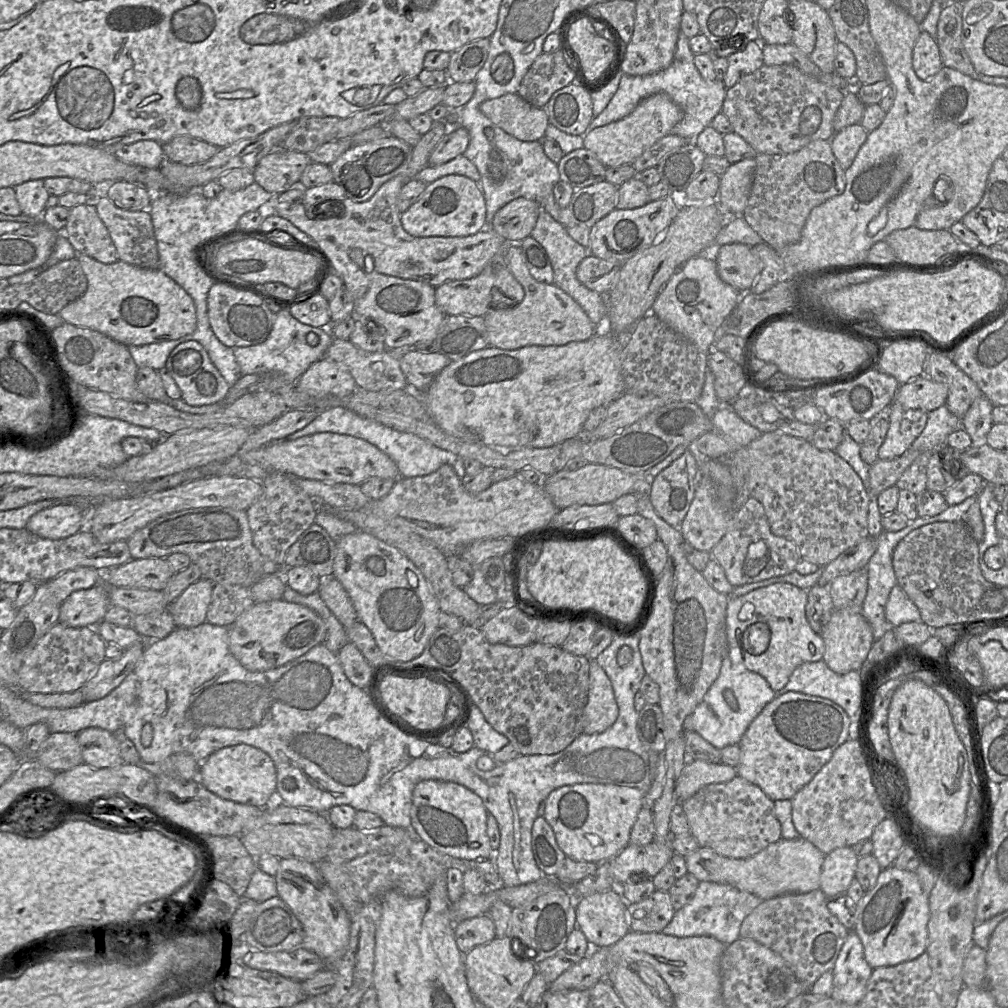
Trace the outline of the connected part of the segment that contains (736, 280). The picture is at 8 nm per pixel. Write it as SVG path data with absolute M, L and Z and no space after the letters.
M733 243L715 250L717 273L738 292L749 290L760 275L763 264L749 246Z

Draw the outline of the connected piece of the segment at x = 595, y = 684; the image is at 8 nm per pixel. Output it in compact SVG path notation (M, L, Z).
M590 660L588 700L582 712L582 733L598 734L617 719L619 709L613 687L603 668Z

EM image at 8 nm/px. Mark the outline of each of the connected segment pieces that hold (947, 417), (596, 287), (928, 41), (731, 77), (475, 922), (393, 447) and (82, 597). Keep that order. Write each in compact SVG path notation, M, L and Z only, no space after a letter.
M944 404L928 413L928 420L922 433L910 446L910 450L934 451L945 444L947 437L961 427L961 419Z
M587 255L576 269L577 279L599 294L607 294L617 281L620 264Z
M921 31L912 51L912 66L916 76L925 81L943 67L936 40L928 32Z
M750 41L744 50L727 57L728 69L722 80L726 88L734 86L741 77L759 69L763 63L763 51L760 41Z
M488 914L455 924L454 934L457 946L464 955L474 947L486 944L496 938L495 926Z
M335 407L319 412L315 420L303 429L287 436L285 440L292 441L317 433L348 435L369 442L387 454L395 462L398 467L399 478L425 476L435 472L444 464L452 466L460 479L466 475L463 467L463 459L456 454L440 449L414 434L394 430L374 420L359 416L343 407Z
M100 582L90 589L74 591L60 604L58 622L68 627L92 627L103 621L110 607L110 586Z

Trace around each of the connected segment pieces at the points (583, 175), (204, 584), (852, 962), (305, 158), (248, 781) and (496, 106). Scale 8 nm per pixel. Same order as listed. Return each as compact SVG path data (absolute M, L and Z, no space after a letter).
M584 147L564 154L557 163L557 168L560 180L569 184L573 190L589 186L600 181L605 181L604 177L606 166L593 152L585 149Z
M199 579L169 605L176 628L192 628L205 622L213 585L209 580Z
M853 929L849 930L831 970L831 997L849 1005L857 1005L865 994L872 970L864 957L860 938Z
M288 149L270 152L254 169L254 180L266 191L279 195L291 187L300 186L300 176L311 162L308 154L303 152Z
M248 744L227 746L212 753L200 763L198 779L210 792L236 803L268 807L277 799L273 760L263 750Z
M517 93L481 103L480 111L497 127L521 141L542 141L548 117L545 109L528 103Z

